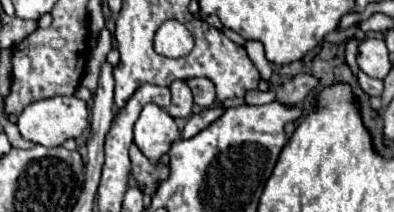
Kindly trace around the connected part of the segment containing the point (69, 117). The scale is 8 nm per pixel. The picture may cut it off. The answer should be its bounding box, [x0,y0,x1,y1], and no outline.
[17,97,89,147]

